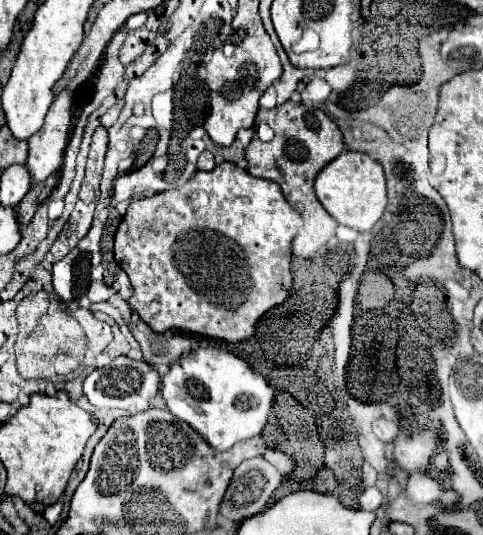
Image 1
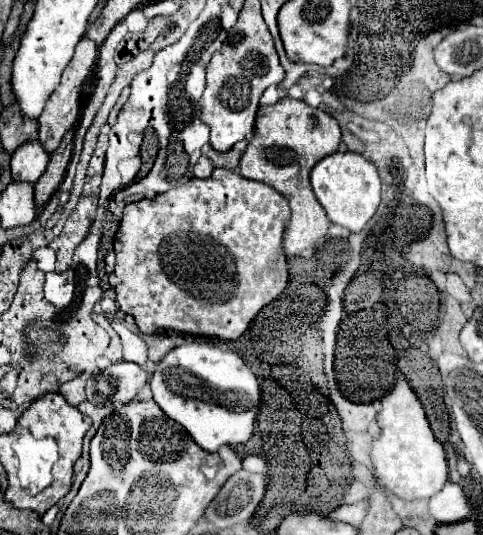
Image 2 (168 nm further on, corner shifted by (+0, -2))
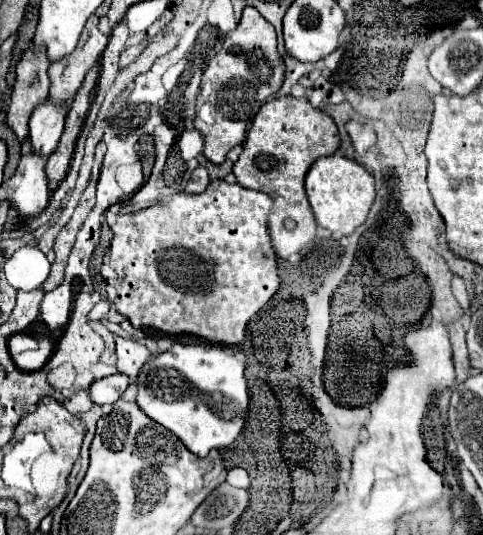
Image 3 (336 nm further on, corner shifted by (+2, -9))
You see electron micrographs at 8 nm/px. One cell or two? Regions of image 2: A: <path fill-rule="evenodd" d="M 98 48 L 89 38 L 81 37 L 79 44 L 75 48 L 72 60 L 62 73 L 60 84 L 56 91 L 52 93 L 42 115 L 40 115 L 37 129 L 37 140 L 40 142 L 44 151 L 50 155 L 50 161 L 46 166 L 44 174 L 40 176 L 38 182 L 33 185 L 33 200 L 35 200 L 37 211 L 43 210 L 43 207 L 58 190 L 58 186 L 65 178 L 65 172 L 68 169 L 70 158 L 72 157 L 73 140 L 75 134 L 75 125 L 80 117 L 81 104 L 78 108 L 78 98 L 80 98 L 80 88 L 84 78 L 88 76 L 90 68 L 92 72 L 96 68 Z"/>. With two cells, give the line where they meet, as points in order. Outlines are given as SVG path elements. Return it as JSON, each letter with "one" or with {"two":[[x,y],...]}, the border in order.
{"A":{"two":[[73,128],[63,136],[59,145],[50,155]]}}

